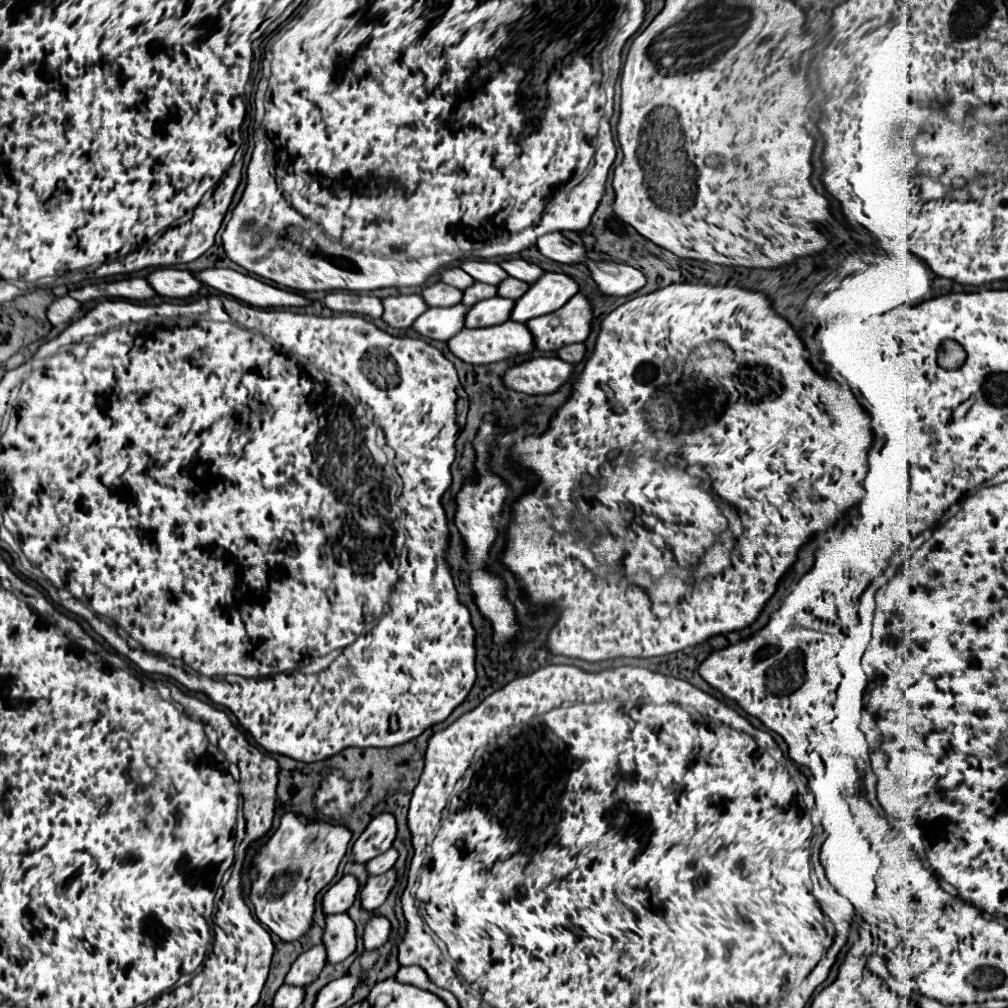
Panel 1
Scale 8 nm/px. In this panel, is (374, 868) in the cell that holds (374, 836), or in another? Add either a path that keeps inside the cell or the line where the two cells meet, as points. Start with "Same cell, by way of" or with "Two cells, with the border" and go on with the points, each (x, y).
Two cells, with the border (367, 863), (369, 862), (369, 860), (375, 858), (375, 856), (380, 856), (383, 852), (388, 852), (392, 847)

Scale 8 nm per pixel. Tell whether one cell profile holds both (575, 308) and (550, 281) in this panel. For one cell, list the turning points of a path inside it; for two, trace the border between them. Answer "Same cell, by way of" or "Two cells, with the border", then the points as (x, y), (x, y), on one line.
Two cells, with the border (527, 323), (529, 320), (539, 316), (546, 316), (551, 312), (556, 312), (559, 308), (563, 308), (580, 291)

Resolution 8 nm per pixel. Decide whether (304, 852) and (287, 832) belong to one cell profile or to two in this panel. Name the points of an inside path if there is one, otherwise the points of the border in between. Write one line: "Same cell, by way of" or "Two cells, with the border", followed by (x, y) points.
Same cell, by way of (294, 841)

